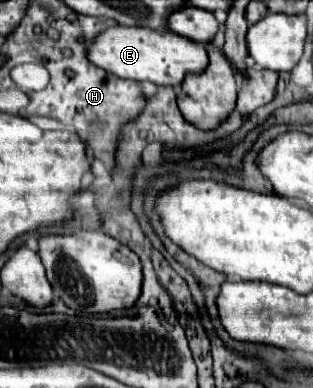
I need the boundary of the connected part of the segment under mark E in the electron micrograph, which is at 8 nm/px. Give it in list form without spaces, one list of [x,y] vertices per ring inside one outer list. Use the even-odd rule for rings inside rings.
[[[113,26],[101,32],[89,44],[89,60],[119,78],[153,82],[157,86],[181,86],[187,74],[201,74],[209,66],[209,56],[203,44],[197,44],[175,32],[157,32],[141,26]]]

